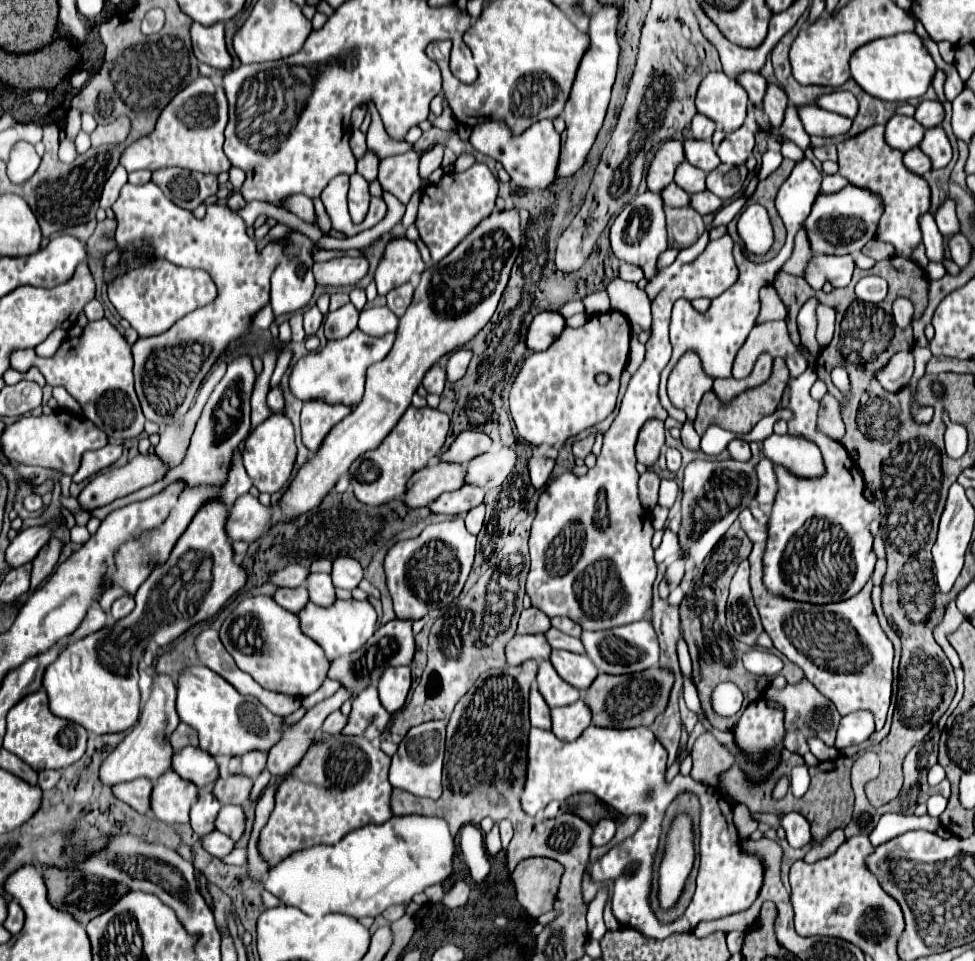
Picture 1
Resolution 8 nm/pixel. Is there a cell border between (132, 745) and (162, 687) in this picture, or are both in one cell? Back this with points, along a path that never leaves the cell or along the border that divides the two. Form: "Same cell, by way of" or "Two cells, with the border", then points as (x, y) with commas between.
Same cell, by way of (156, 719)

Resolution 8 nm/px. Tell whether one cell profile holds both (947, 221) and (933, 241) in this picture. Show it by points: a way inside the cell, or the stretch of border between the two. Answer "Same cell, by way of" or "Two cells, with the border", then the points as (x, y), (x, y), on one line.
Two cells, with the border (934, 216), (938, 229), (940, 230), (940, 233), (944, 236), (944, 239), (946, 241)

